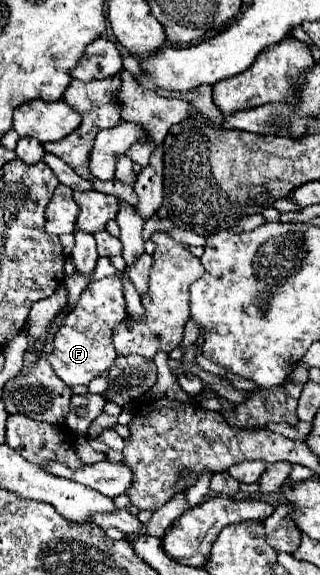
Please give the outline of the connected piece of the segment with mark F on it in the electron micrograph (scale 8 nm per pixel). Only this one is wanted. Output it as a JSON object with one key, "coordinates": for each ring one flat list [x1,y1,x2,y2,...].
{"coordinates":[[103,278,85,288,75,308,67,314,65,324,53,342,53,352,47,356,53,372,67,384,89,384,95,376,109,370,117,358,113,346,113,330,129,318,123,296,123,278]]}

